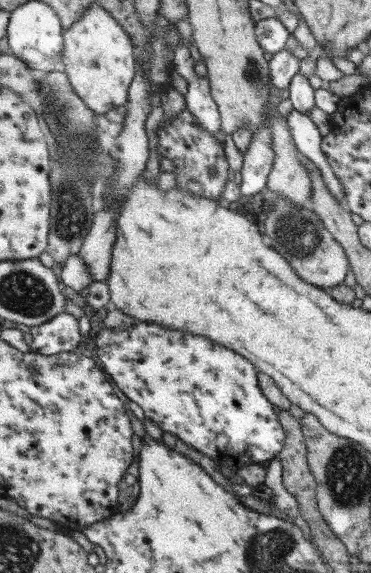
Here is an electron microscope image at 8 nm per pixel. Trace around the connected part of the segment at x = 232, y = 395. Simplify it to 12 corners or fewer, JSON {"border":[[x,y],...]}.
{"border":[[105,326],[96,354],[163,432],[220,466],[286,432],[259,370],[210,338]]}

